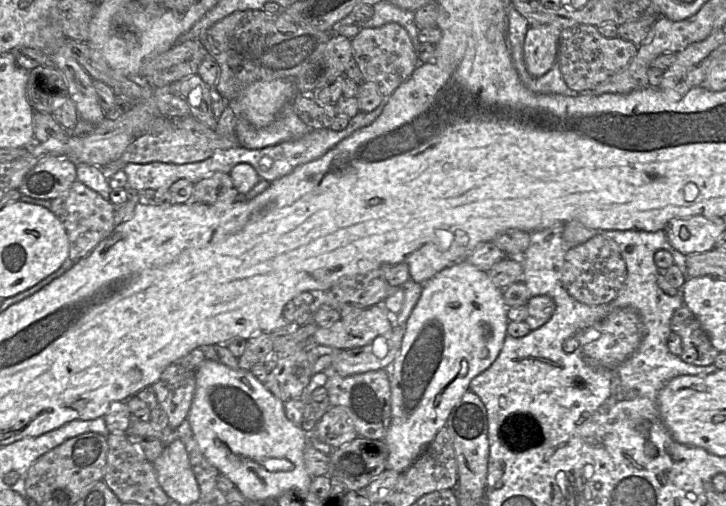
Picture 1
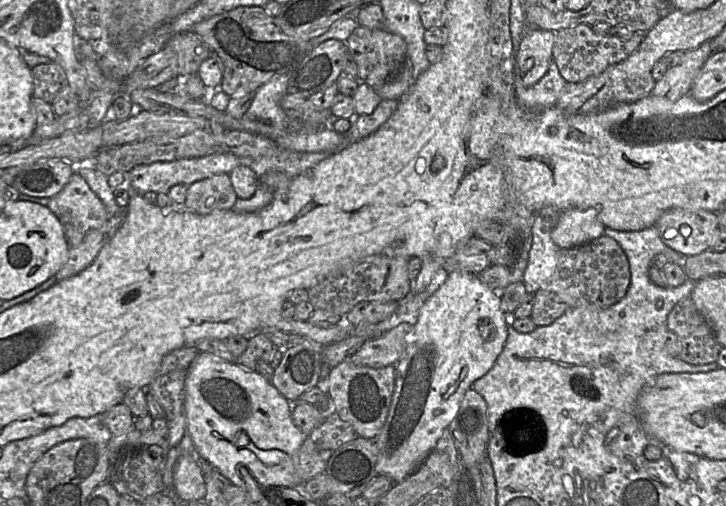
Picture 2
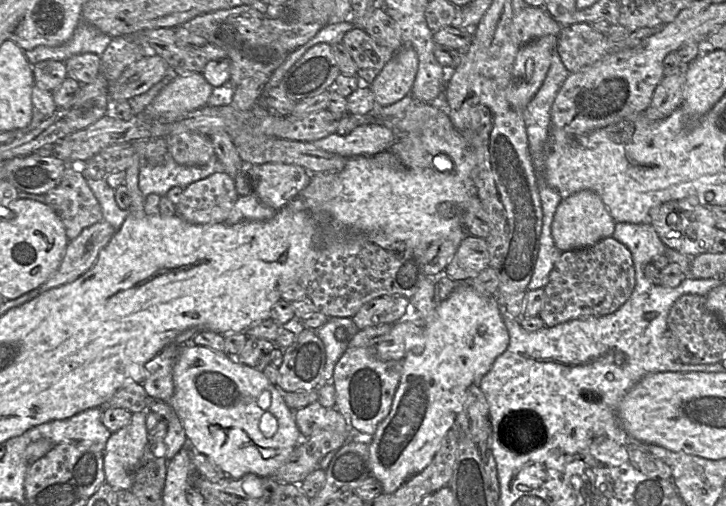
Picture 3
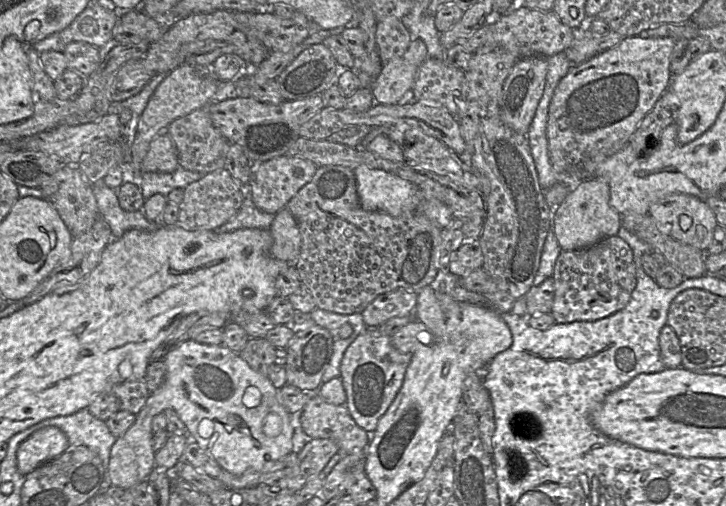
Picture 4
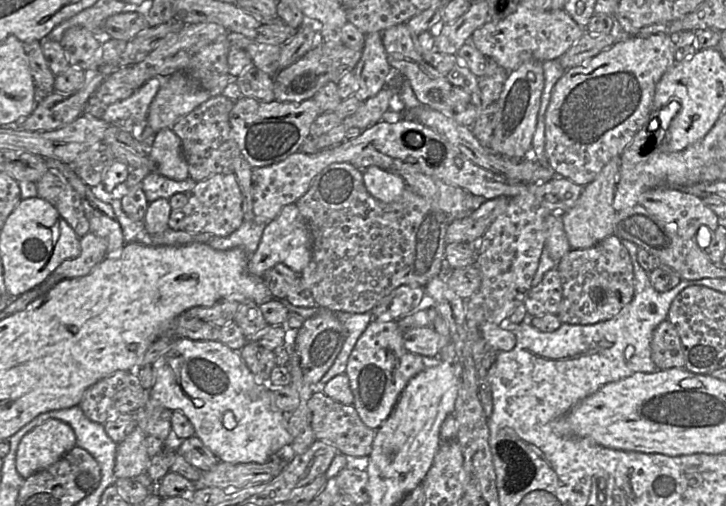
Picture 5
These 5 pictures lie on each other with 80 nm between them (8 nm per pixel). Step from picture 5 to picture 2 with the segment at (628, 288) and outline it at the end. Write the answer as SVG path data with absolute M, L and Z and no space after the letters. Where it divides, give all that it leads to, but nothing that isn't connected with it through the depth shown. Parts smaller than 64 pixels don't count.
M606 234L589 243L562 249L547 286L534 294L530 318L540 327L552 324L570 308L608 308L626 295L630 281L631 273L625 252L617 241Z

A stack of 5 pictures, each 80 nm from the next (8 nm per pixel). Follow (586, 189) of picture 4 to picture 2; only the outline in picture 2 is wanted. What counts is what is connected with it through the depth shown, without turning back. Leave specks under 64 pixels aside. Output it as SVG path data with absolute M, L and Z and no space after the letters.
M595 208L569 209L561 212L551 237L554 243L561 249L569 249L591 242L605 234L605 225L600 221Z

